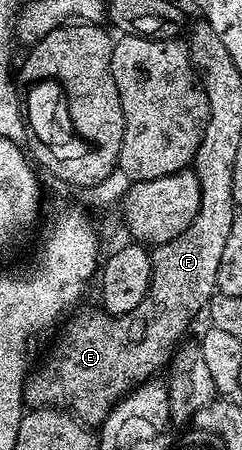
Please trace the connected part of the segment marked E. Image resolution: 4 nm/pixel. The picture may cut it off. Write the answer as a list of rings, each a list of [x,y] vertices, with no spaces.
[[[156,297],[152,301],[142,299],[144,309],[135,309],[122,315],[113,317],[104,312],[103,308],[84,309],[81,313],[73,312],[63,322],[64,330],[52,349],[52,354],[44,361],[40,370],[33,372],[24,382],[24,403],[29,410],[58,409],[71,413],[77,421],[88,427],[99,427],[110,415],[112,406],[131,393],[137,385],[149,380],[153,375],[165,368],[169,360],[169,350],[162,347],[160,337],[160,305],[156,305]]]

